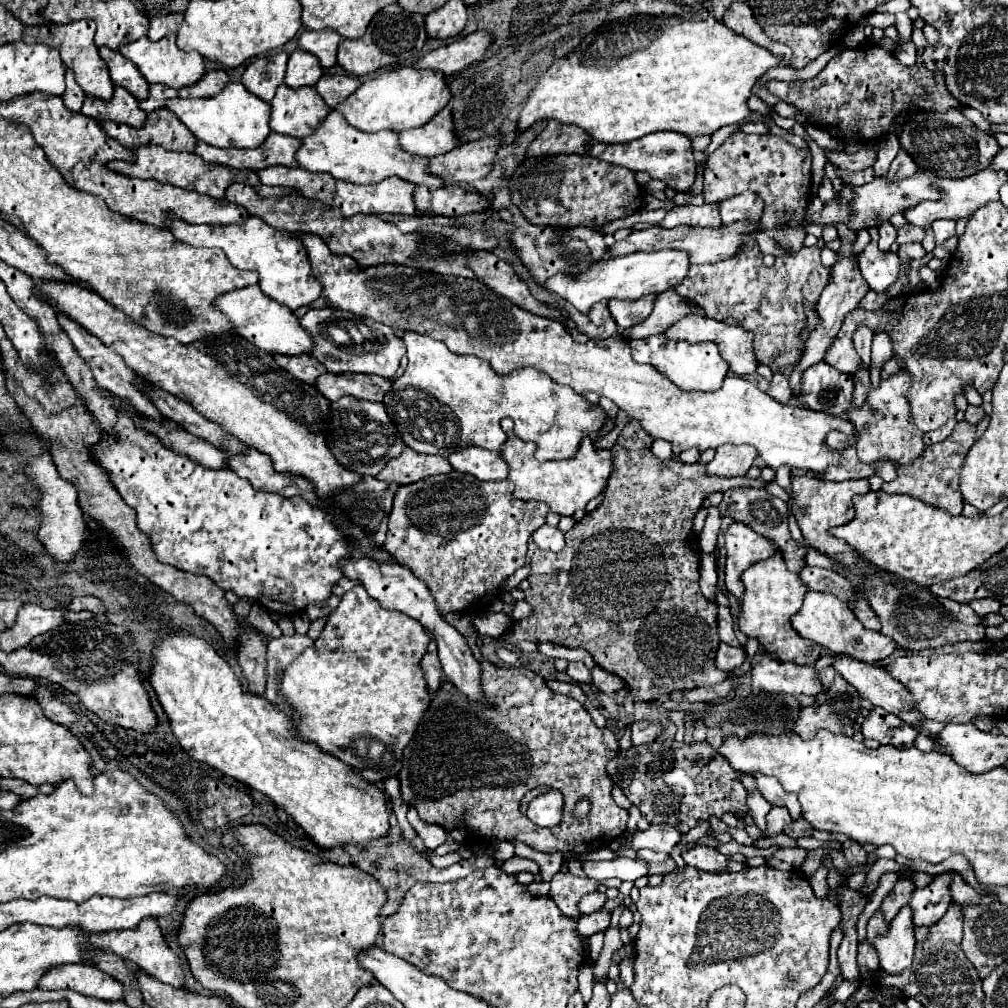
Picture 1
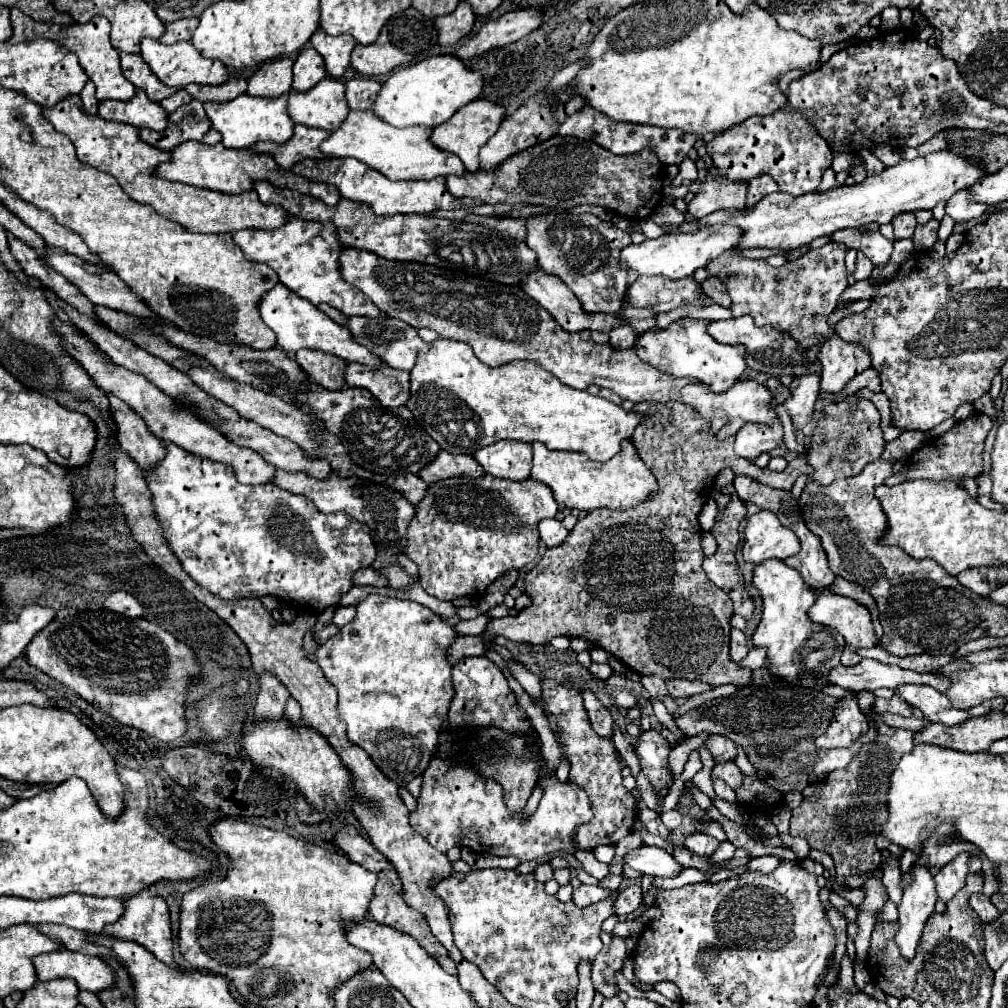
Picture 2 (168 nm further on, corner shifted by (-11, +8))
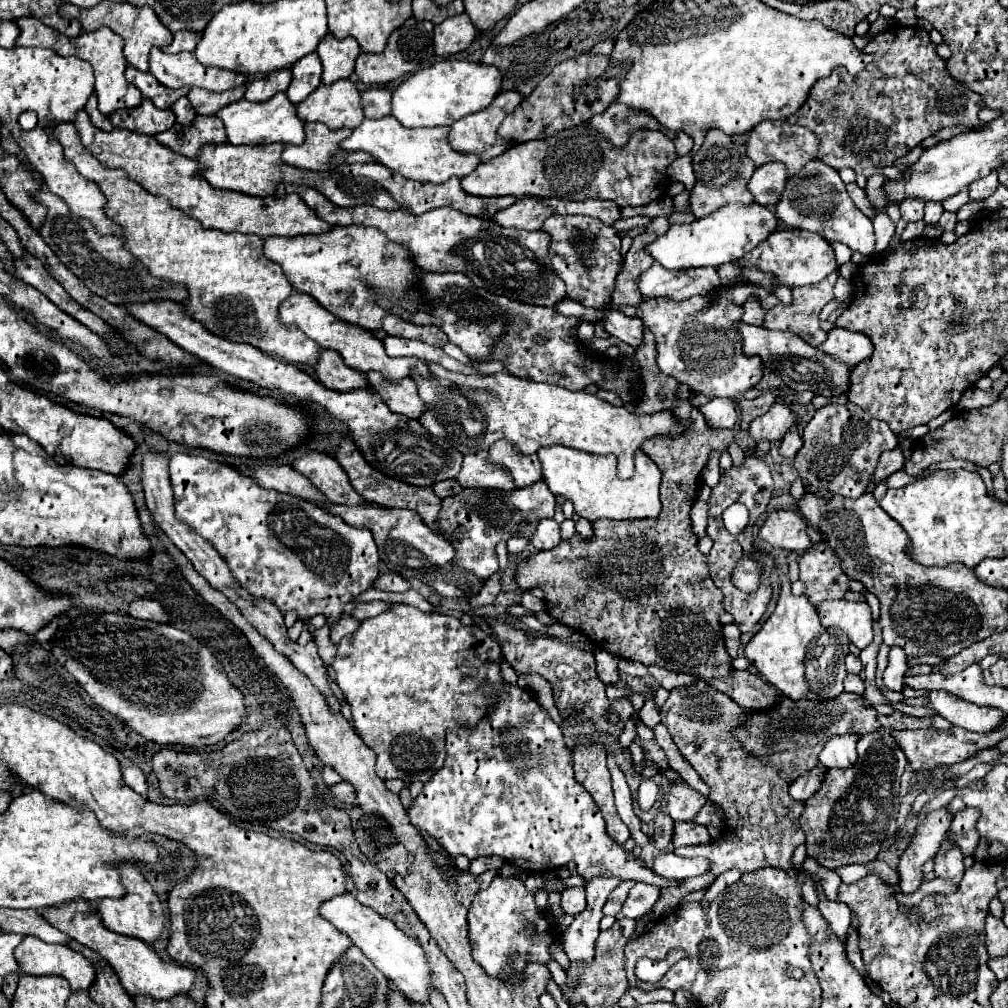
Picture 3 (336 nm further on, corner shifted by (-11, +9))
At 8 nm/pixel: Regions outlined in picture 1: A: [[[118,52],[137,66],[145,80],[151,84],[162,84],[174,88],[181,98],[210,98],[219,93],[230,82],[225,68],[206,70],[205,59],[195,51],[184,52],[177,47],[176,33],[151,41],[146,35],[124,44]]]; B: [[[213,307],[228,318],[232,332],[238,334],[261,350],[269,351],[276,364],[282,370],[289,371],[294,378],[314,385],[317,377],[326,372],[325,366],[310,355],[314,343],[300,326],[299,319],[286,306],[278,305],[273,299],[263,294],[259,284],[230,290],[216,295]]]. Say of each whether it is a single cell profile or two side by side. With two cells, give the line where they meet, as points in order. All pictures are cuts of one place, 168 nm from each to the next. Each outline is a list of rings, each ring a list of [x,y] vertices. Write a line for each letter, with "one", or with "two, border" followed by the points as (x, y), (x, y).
A: two, border (206, 70), (196, 81), (189, 85), (181, 86), (177, 90)
B: two, border (309, 353), (289, 355), (275, 352), (272, 355)

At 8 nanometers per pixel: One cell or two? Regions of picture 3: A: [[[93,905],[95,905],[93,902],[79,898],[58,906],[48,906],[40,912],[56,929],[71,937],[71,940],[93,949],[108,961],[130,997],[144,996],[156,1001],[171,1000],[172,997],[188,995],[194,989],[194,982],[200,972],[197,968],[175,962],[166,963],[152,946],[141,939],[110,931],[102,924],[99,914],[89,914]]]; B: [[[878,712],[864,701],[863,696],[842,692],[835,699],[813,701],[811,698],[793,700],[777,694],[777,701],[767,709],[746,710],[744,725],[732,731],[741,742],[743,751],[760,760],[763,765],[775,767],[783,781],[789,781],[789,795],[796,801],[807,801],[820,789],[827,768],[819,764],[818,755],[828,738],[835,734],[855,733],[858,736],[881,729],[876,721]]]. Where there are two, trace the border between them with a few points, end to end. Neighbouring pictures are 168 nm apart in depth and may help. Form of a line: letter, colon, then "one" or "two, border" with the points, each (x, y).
A: one
B: two, border (818, 764), (800, 774), (790, 784)

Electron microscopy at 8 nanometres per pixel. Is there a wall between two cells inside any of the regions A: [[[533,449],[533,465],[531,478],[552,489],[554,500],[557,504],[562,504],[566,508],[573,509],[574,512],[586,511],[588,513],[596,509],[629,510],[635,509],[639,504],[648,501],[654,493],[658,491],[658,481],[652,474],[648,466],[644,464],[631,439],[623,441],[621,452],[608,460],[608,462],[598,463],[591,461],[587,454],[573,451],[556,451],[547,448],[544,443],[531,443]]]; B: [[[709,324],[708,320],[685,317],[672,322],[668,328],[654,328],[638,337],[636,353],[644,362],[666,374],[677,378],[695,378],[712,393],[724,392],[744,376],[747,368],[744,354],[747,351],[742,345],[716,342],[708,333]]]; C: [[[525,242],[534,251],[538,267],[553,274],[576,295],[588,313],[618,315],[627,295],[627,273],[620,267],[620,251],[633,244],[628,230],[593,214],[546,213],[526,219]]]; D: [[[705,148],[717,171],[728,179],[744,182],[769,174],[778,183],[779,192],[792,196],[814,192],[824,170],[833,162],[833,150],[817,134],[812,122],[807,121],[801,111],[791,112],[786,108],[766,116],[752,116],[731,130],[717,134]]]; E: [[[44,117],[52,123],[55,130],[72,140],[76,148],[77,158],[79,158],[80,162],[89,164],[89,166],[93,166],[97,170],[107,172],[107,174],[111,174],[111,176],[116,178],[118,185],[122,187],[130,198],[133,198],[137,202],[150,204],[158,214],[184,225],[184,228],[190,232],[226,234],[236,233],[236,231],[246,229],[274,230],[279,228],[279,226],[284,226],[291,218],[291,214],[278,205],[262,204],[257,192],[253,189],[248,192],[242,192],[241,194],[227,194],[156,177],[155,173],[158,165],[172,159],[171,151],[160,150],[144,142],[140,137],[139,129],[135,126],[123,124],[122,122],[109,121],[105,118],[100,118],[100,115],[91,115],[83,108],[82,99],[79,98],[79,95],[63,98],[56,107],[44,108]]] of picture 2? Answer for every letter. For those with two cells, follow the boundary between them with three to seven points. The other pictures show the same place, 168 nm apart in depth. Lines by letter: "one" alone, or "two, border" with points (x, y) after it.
A: one
B: one
C: one
D: one
E: one

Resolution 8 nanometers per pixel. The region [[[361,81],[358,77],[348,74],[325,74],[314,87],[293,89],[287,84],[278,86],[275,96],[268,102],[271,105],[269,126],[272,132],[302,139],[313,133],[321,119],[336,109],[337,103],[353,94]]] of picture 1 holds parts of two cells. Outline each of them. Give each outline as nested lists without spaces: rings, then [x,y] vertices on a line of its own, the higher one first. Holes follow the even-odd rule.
[[[325,74],[315,84],[314,89],[323,98],[330,109],[336,109],[337,103],[353,94],[361,81],[358,77],[348,74]]]
[[[285,83],[278,86],[268,104],[271,105],[271,131],[297,139],[313,133],[321,119],[330,112],[330,106],[314,87],[293,89]]]

